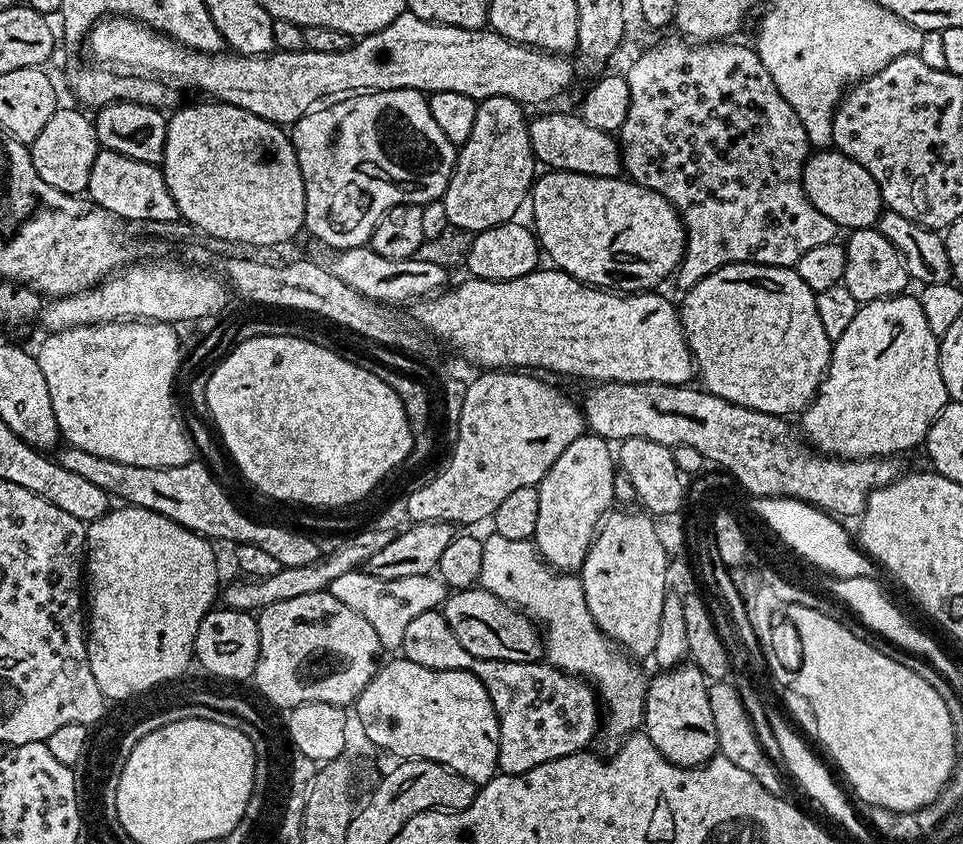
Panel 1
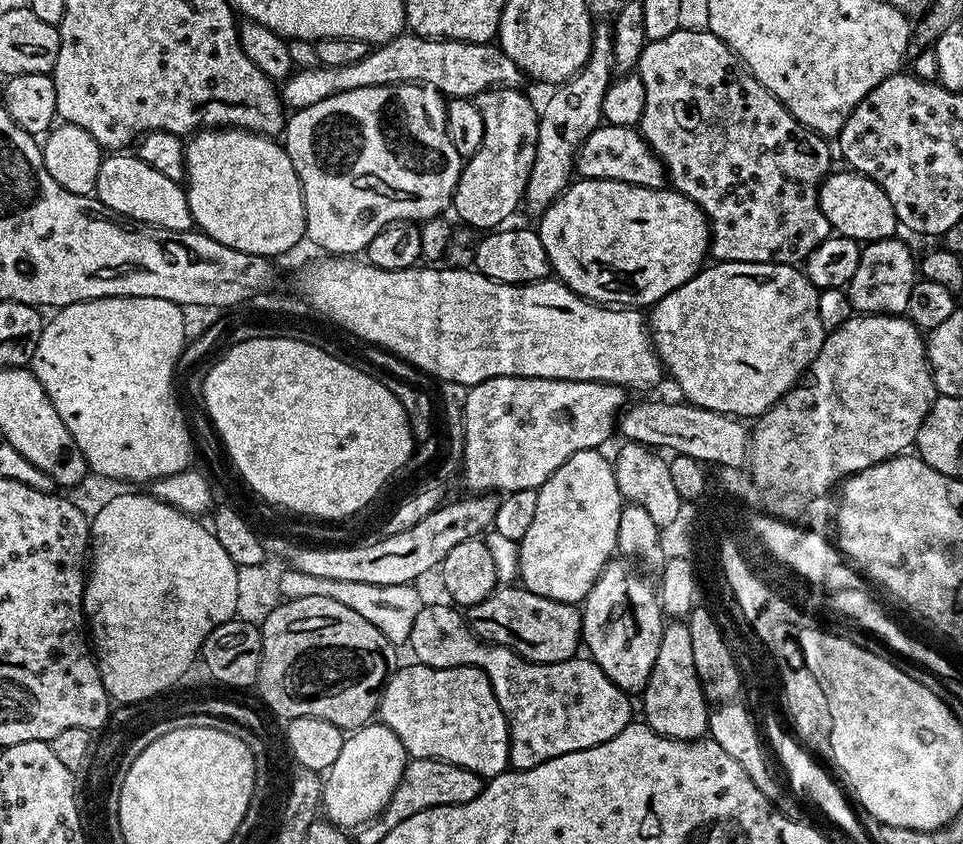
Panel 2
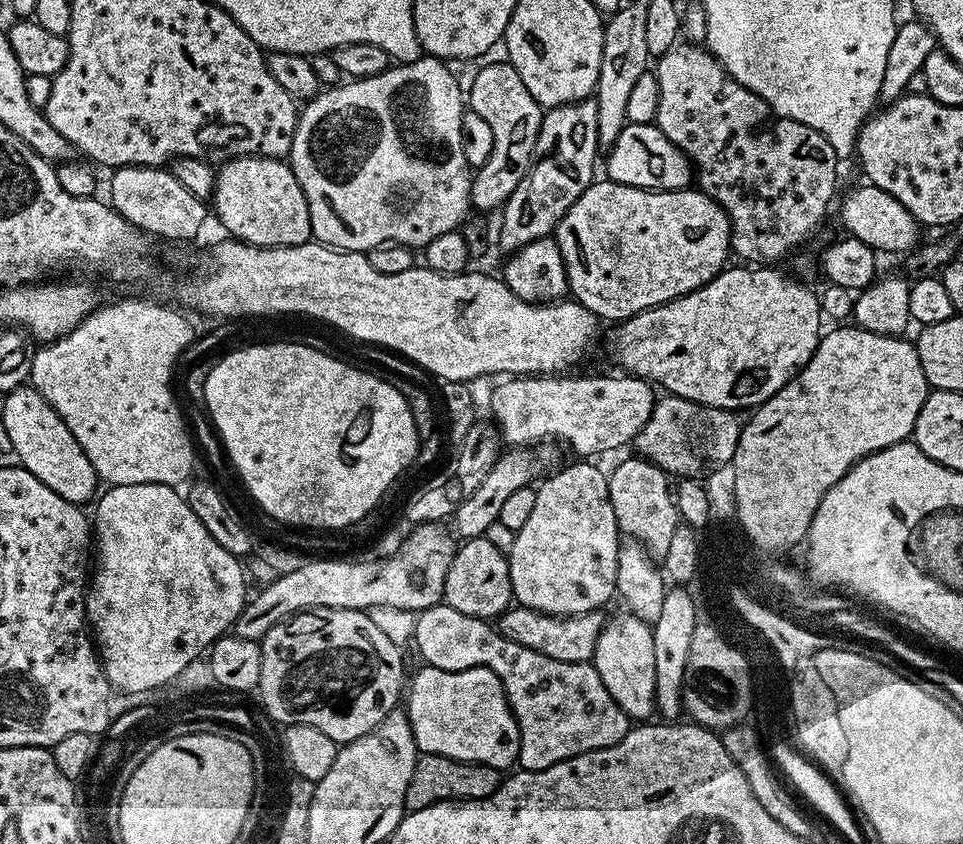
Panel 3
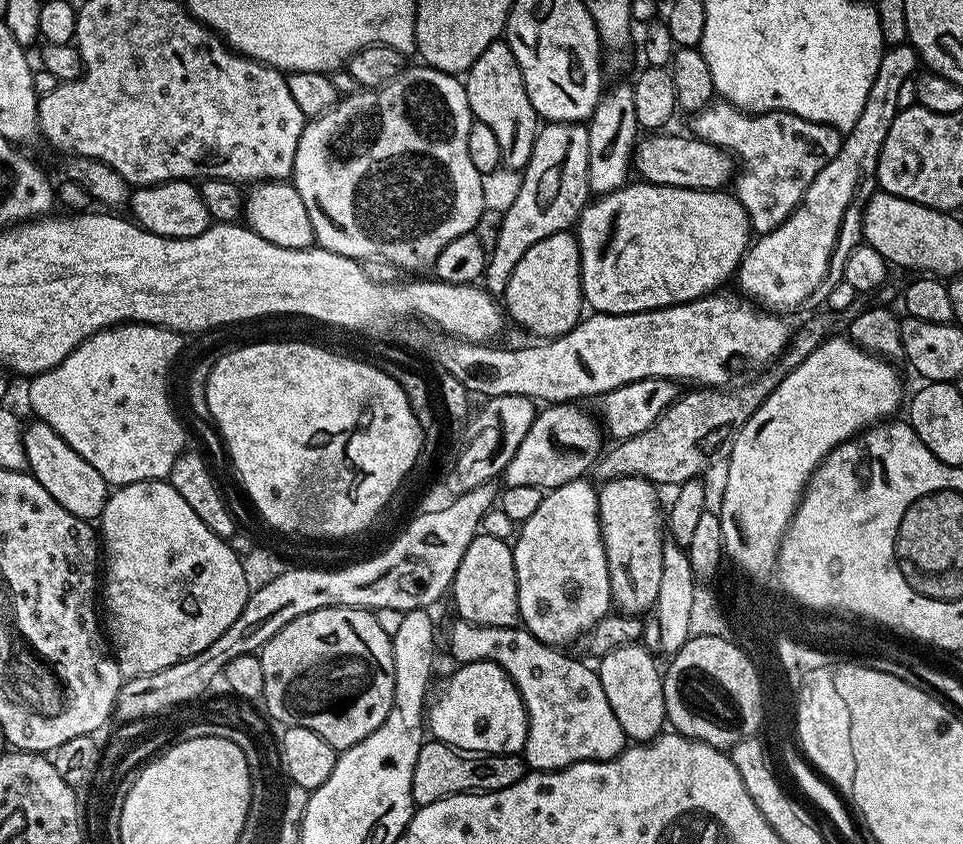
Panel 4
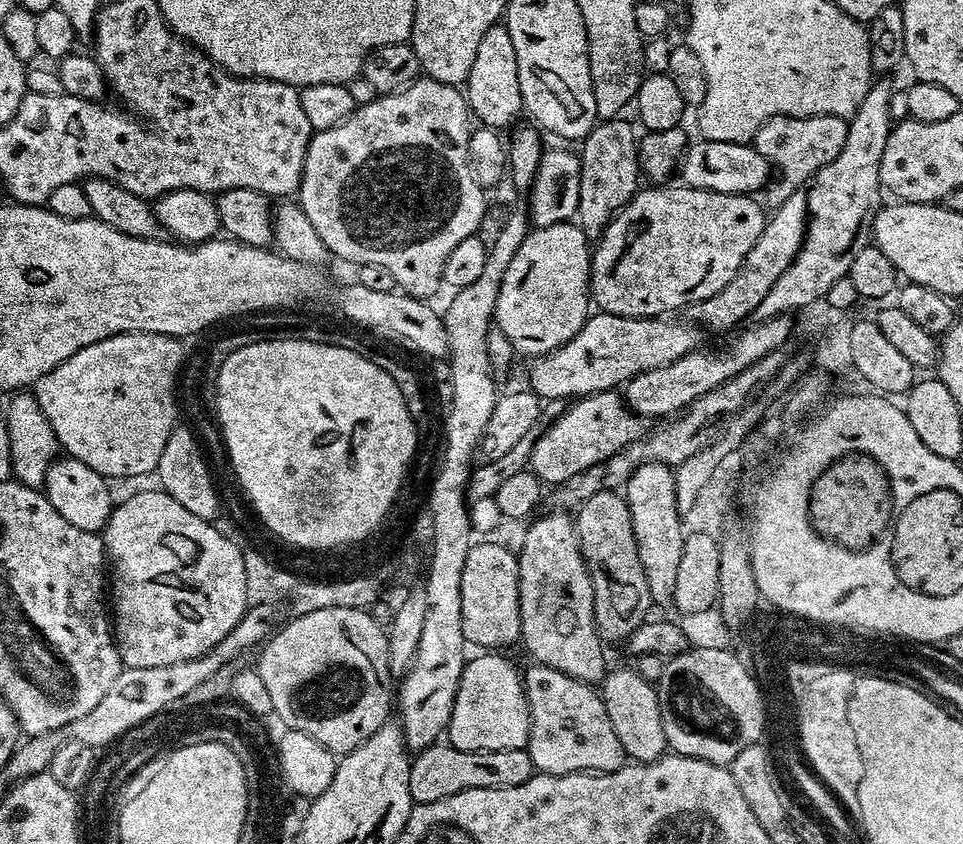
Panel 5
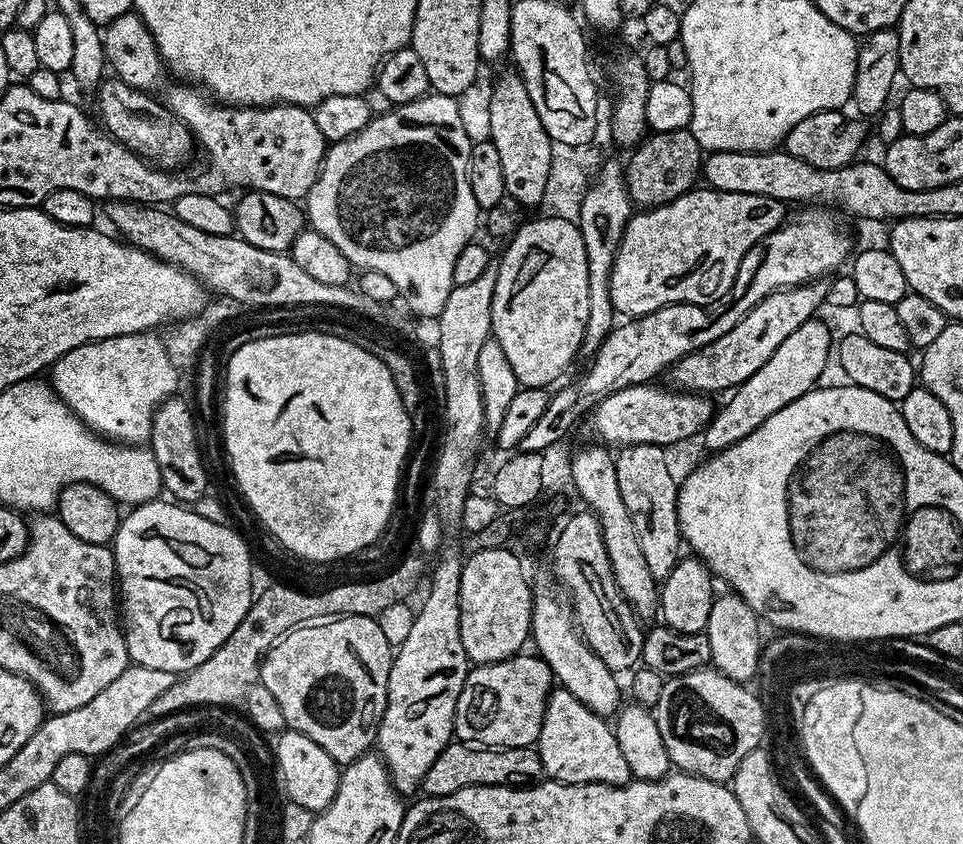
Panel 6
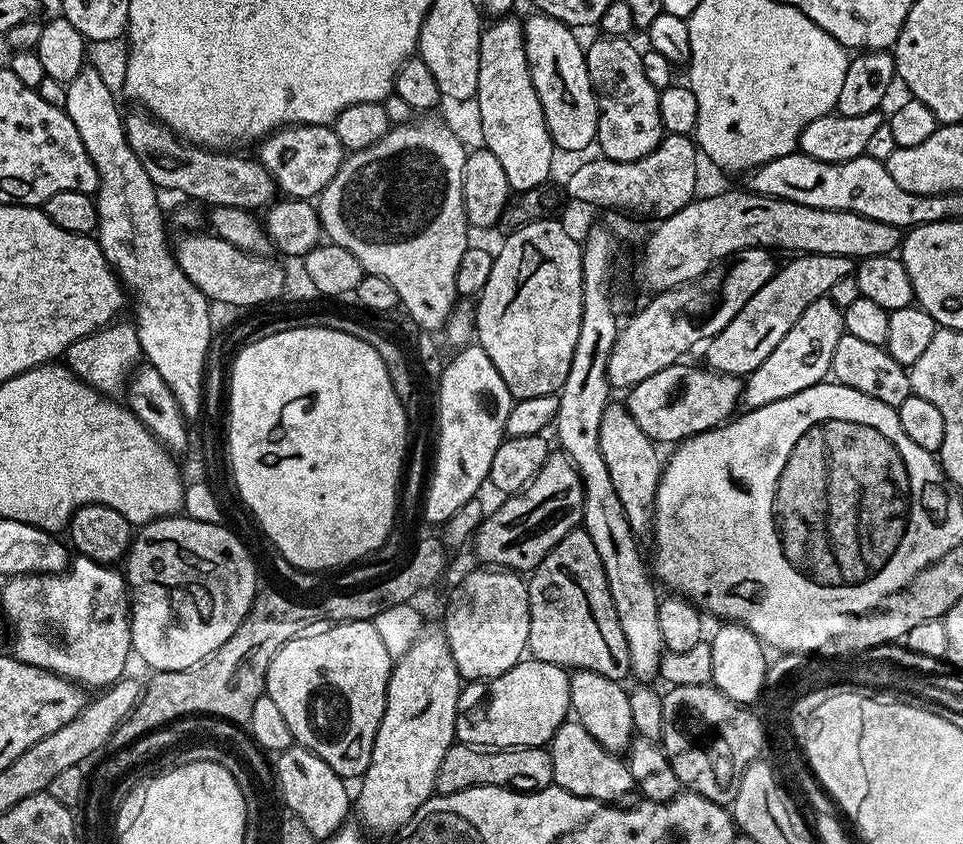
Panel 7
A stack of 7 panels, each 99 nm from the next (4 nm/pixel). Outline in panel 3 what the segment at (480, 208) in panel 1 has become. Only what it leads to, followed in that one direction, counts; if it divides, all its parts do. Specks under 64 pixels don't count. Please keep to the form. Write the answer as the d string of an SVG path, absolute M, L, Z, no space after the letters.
M507 62L488 64L478 69L472 80L472 89L467 89L466 100L471 111L485 120L494 134L494 150L490 150L490 158L486 158L481 168L475 169L472 177L470 201L473 209L481 208L488 212L491 208L503 206L510 194L514 194L518 182L522 182L528 173L544 112L539 102L528 93L526 86L522 86L518 70L514 70L514 66Z

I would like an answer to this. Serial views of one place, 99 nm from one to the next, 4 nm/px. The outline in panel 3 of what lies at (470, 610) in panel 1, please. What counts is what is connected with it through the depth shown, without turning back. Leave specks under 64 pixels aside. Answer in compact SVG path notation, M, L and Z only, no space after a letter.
M513 606L496 617L494 627L506 638L530 646L530 650L538 650L538 654L546 654L546 658L558 658L558 662L588 662L596 649L598 634L604 629L604 614L597 610L577 616L548 616L545 612Z

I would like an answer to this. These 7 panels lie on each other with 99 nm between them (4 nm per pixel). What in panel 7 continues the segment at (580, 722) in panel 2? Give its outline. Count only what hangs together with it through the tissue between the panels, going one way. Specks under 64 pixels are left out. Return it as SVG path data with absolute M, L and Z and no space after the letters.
M569 718L554 734L552 743L547 745L548 753L554 766L553 785L562 790L570 790L570 794L589 796L601 800L604 804L628 806L633 803L638 789L634 782L634 774L630 774L627 763L617 753L608 752L590 735L586 726Z

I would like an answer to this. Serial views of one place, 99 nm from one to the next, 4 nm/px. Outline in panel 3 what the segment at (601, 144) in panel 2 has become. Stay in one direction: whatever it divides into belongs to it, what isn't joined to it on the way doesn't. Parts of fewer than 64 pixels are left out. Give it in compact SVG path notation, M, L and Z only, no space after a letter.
M654 122L651 124L624 125L618 138L607 149L608 172L607 179L634 186L635 188L649 188L652 192L678 192L687 189L694 180L694 165L688 155Z

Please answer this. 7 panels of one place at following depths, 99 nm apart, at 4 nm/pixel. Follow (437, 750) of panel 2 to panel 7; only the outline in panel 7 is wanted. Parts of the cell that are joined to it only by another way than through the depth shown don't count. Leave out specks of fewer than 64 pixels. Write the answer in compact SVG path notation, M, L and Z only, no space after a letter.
M525 658L515 664L506 674L498 674L489 680L474 680L465 683L460 690L456 711L456 740L478 748L542 748L552 743L558 726L569 719L570 672L550 662Z

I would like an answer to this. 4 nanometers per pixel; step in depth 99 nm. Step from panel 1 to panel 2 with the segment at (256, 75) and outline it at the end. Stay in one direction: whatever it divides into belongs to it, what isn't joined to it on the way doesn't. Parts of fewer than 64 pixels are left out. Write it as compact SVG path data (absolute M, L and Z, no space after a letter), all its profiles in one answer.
M401 34L393 40L373 47L358 62L350 62L350 66L334 66L333 68L301 68L282 84L282 99L289 109L295 110L314 106L314 102L322 102L322 98L330 98L346 90L358 90L362 86L386 86L387 84L427 84L436 89L445 98L475 98L487 88L514 88L522 80L519 66L501 50L499 43L462 42L461 40L428 40L424 36Z

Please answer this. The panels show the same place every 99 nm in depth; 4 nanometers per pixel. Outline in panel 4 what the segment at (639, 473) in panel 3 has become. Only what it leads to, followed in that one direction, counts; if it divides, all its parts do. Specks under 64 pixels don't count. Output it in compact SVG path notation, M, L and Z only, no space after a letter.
M627 476L605 480L599 485L598 518L600 519L600 533L604 549L608 555L608 569L610 570L610 590L613 605L624 614L644 614L653 607L658 598L658 585L662 583L662 554L666 543L662 535L662 504L656 497L657 485L651 480L643 480L641 476Z

